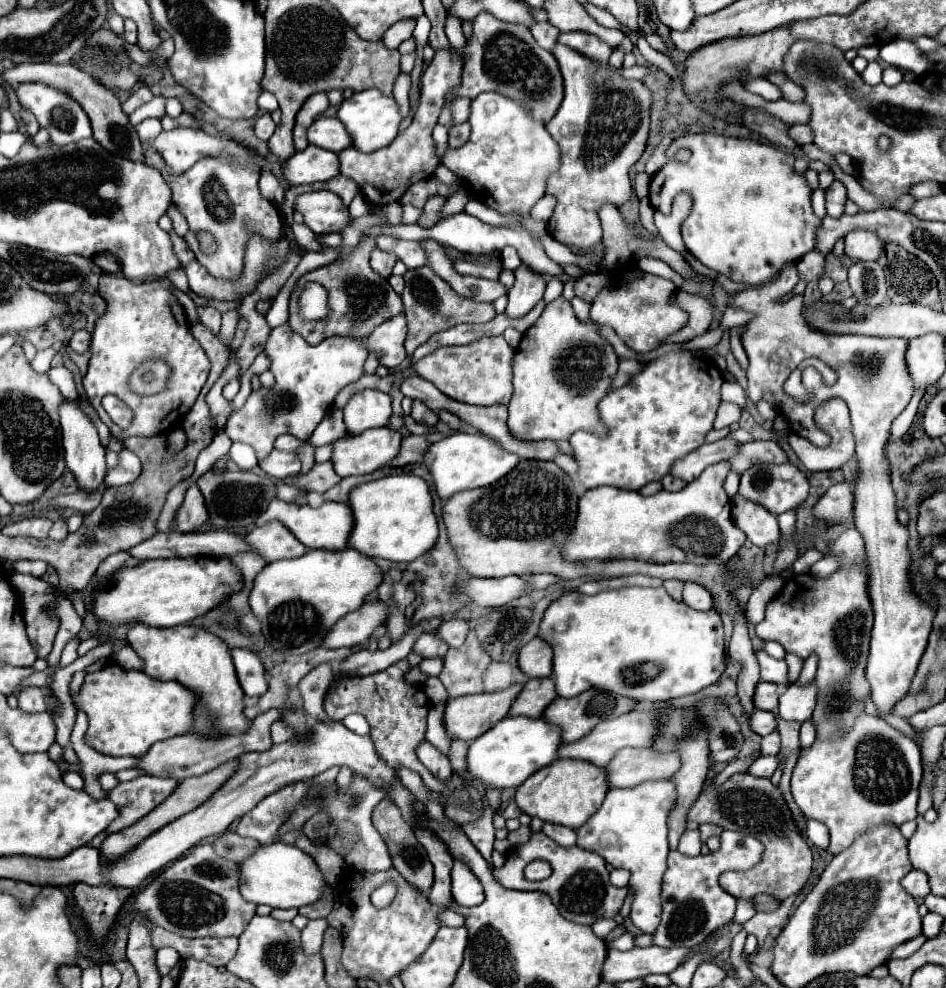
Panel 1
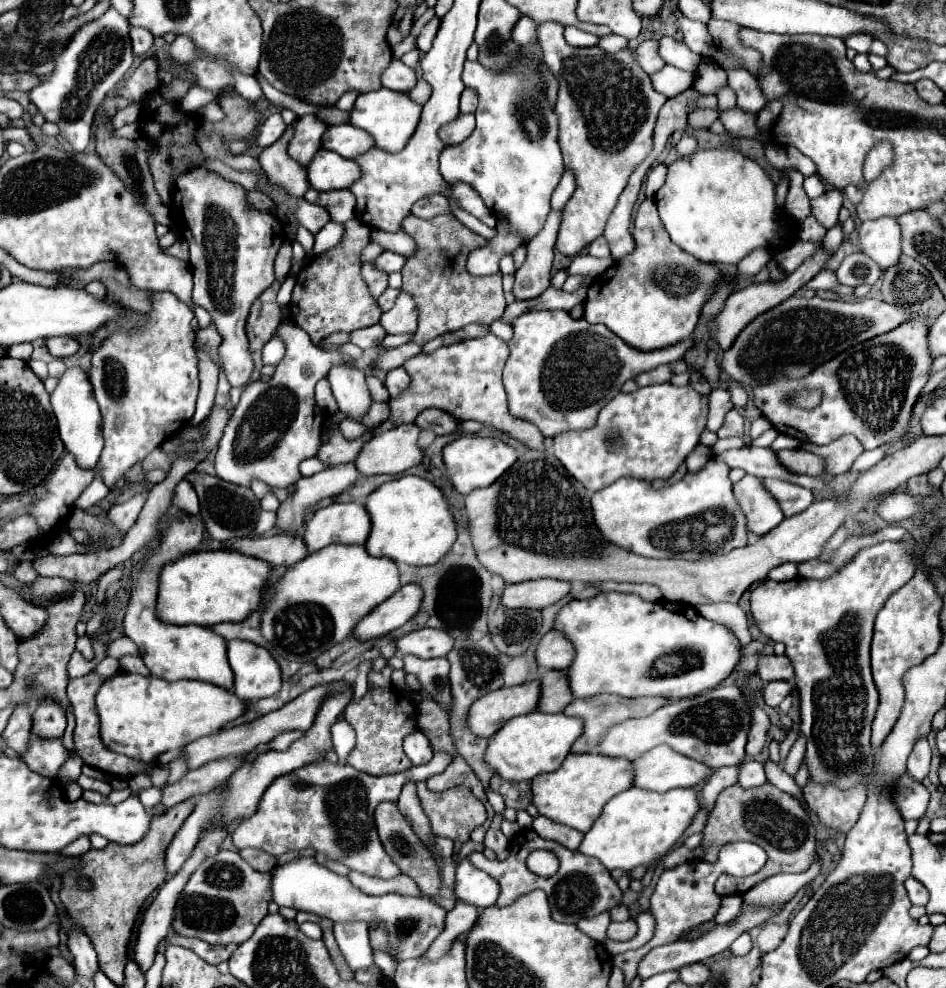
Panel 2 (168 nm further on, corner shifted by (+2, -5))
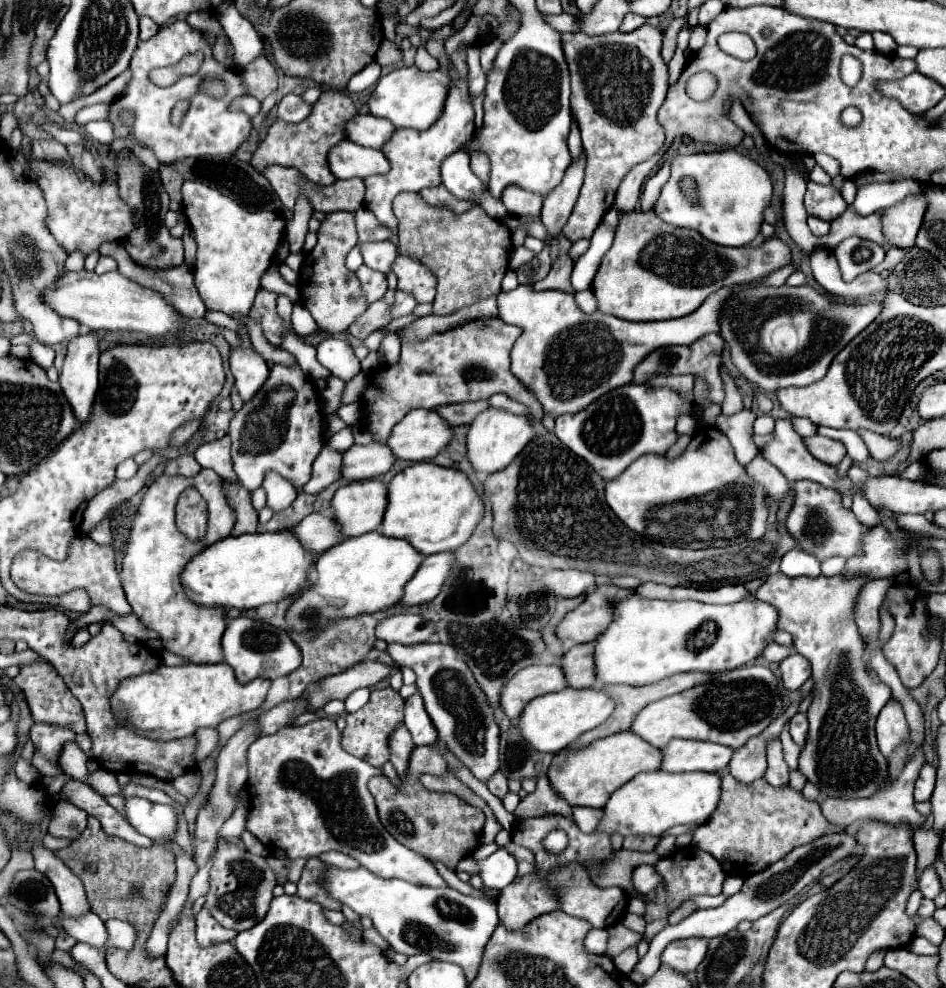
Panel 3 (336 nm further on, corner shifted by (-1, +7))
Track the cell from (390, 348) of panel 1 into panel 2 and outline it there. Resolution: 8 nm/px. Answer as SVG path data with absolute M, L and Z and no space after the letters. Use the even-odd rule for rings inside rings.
M400 293L394 307L380 317L380 325L390 333L414 333L418 327L418 307L412 295Z

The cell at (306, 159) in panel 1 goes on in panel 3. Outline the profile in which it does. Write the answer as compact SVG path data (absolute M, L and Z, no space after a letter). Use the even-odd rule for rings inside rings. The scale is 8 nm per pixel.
M349 139L337 143L329 151L327 161L335 179L351 179L351 177L365 179L367 175L389 171L389 163L381 151L359 147Z

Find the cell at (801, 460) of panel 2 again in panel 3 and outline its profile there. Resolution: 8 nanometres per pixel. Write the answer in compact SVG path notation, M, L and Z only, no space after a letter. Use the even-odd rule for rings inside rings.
M813 435L813 437L805 437L803 439L805 447L809 449L809 453L827 463L827 465L839 465L845 457L845 445L841 441L833 441L829 437L821 437L821 435Z

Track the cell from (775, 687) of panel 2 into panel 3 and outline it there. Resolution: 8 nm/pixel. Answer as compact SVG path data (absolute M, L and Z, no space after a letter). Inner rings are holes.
M797 653L783 659L779 663L779 671L781 671L781 683L789 691L797 691L811 677L811 665Z

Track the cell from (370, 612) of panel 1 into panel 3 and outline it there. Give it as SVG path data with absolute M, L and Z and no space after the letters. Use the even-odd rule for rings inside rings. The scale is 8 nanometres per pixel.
M437 553L423 559L415 577L405 585L405 595L399 605L413 607L435 599L451 573L451 553Z

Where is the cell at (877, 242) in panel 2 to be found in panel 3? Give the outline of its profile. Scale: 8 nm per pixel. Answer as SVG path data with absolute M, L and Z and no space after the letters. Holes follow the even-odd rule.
M919 193L905 197L893 207L881 209L881 225L887 243L899 249L913 247L925 207L927 203L923 203L923 193Z

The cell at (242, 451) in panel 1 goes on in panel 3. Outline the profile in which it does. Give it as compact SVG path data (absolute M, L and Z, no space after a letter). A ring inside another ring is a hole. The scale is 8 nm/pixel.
M267 471L261 487L267 493L267 507L271 507L273 511L283 511L297 497L297 489L291 487L291 483L287 483L287 479L283 479L275 471Z

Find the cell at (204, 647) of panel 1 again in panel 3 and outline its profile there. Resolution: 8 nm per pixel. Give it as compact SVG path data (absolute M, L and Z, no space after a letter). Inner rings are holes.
M201 469L201 473L195 475L193 479L165 477L165 475L157 477L149 485L133 517L131 533L127 541L127 555L123 559L123 569L121 569L121 585L137 619L147 629L159 633L165 651L183 657L187 663L223 661L221 637L227 627L227 621L223 617L225 611L217 607L213 609L213 607L201 607L191 603L185 597L179 577L183 567L193 555L197 555L201 549L209 547L211 543L225 539L231 533L235 515L231 515L231 507L227 507L227 501L223 499L223 491L219 491L219 479L221 477L211 469ZM189 487L195 487L207 501L207 511L209 511L207 533L201 541L187 539L175 525L175 503L182 491Z

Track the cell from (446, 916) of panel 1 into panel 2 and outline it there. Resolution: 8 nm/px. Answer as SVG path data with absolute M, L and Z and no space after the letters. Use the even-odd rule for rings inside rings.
M302 857L298 861L290 861L286 865L278 865L272 871L272 901L280 907L294 907L298 911L316 913L320 917L332 919L334 923L380 923L388 931L388 943L392 947L392 959L396 963L404 959L420 957L430 943L442 933L446 909L434 903L432 899L420 897L406 897L400 893L386 893L386 895L366 895L362 893L348 877L336 875L330 869L318 865L312 857Z

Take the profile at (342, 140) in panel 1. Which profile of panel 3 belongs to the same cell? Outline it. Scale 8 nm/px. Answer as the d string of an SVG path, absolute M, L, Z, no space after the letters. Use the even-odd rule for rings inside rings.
M355 115L345 123L345 135L349 141L361 147L381 149L383 143L393 135L395 127L387 123L387 119L379 119L373 115Z

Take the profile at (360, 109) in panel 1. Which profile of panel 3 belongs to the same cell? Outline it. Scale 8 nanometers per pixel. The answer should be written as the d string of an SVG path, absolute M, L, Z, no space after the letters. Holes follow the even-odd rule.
M401 67L393 69L391 73L383 75L373 89L373 95L369 99L369 113L375 117L389 119L399 129L415 129L423 131L431 123L435 123L435 117L441 115L443 99L447 93L447 75L441 71L419 71L417 67Z

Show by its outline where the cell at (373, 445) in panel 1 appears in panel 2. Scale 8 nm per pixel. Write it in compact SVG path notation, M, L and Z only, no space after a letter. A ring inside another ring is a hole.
M398 425L380 435L374 435L360 451L356 459L356 467L362 475L378 475L378 473L402 473L414 465L418 465L424 457L418 445L420 427Z

